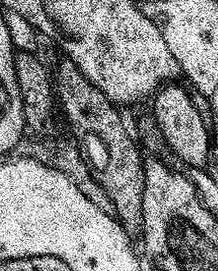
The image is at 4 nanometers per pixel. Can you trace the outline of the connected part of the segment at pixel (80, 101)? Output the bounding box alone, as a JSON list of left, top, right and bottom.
[53,59,148,235]

